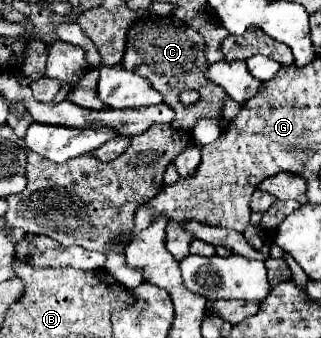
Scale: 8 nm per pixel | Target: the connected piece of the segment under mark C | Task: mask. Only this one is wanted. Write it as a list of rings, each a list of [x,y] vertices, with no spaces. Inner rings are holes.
[[[144,16],[140,20],[132,22],[132,28],[128,28],[128,40],[126,40],[126,52],[122,60],[122,68],[128,68],[128,72],[138,72],[138,76],[144,76],[164,98],[164,102],[170,104],[176,112],[176,120],[172,120],[172,128],[192,130],[192,124],[200,120],[200,116],[210,118],[222,118],[224,100],[228,94],[224,88],[212,84],[204,72],[208,70],[206,52],[204,52],[204,38],[194,30],[188,28],[182,20],[164,16]],[[184,88],[192,88],[200,94],[200,100],[192,106],[184,106],[180,102],[180,92]]]

